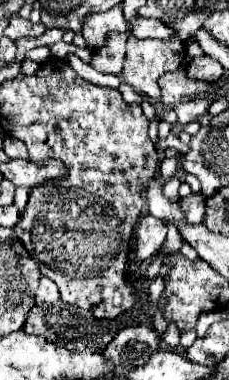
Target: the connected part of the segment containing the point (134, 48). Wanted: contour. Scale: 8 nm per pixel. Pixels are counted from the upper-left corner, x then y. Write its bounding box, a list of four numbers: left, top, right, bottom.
[122,36,186,102]

